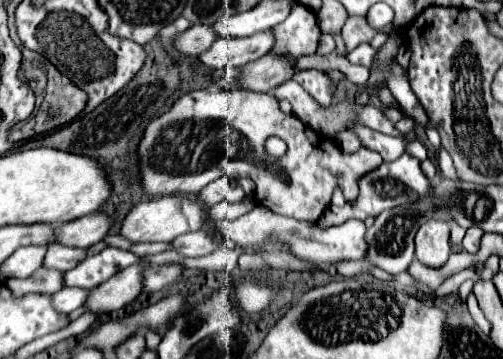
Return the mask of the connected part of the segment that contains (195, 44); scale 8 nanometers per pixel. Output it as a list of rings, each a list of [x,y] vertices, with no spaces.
[[[191,26],[189,30],[181,32],[181,36],[175,40],[175,46],[187,56],[199,56],[207,52],[217,38],[219,36],[211,26]]]

